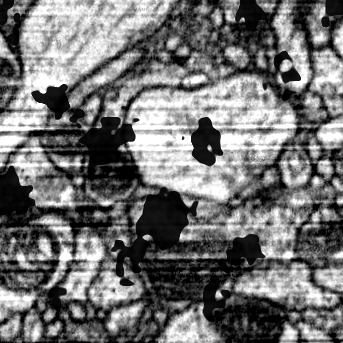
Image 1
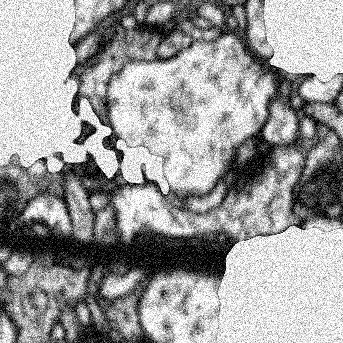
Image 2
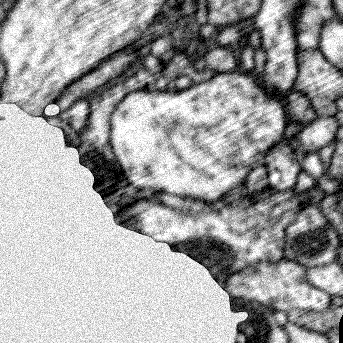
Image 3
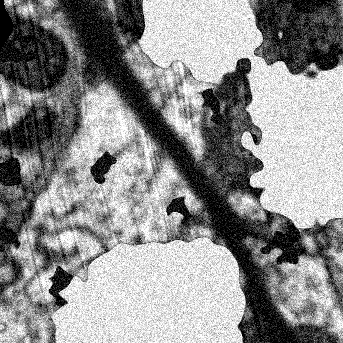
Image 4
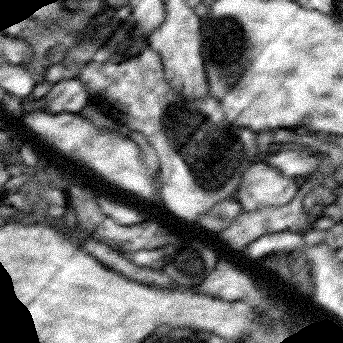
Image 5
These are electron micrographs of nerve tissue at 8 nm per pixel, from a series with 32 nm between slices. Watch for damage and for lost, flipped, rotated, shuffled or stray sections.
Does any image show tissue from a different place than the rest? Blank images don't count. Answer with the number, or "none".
4

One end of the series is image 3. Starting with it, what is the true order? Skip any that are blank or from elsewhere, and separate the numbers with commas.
3, 1, 5, 2

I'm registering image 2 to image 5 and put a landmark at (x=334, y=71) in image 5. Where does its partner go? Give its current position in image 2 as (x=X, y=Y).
(x=202, y=329)

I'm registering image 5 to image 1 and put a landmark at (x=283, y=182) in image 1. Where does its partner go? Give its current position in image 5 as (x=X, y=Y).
(x=87, y=99)

